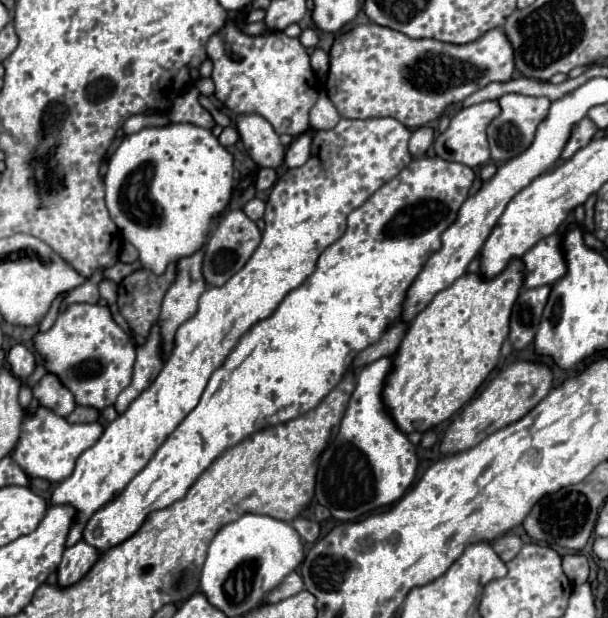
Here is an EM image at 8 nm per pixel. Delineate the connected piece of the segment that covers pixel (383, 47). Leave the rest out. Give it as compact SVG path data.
M368 23L356 25L350 31L338 35L328 55L330 55L330 71L326 79L326 93L328 99L334 103L334 107L338 109L340 117L346 119L392 117L404 123L408 129L418 129L438 119L448 105L462 103L476 89L482 89L494 81L498 83L510 81L516 71L512 45L502 29L492 29L484 33L480 39L466 45L452 45L436 39L410 39L394 29Z

